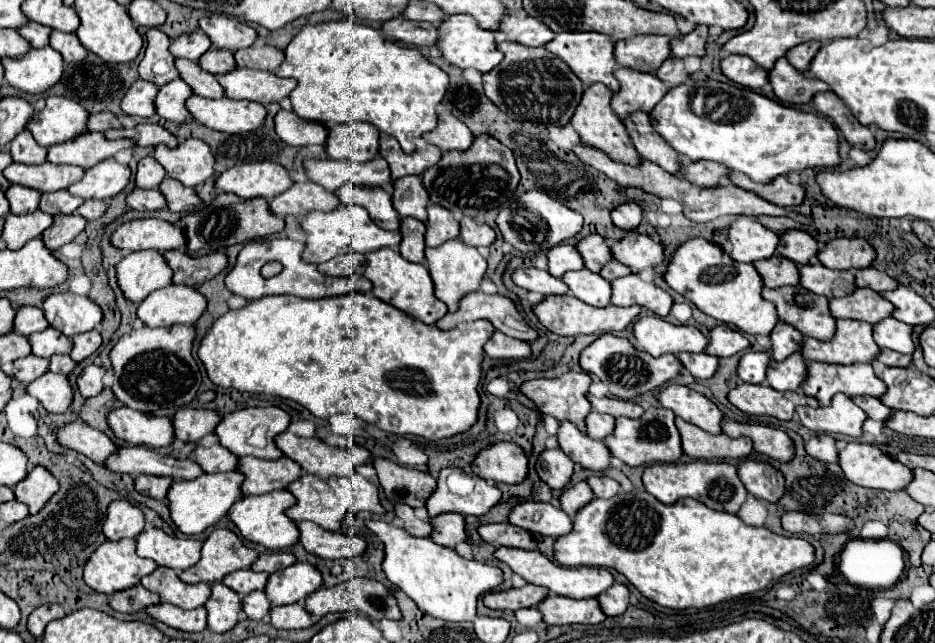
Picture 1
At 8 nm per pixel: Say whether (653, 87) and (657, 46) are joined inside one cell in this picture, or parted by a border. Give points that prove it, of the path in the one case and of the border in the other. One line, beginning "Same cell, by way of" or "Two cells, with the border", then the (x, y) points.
Two cells, with the border (619, 66), (630, 68), (636, 71), (641, 71), (642, 73), (656, 74)

